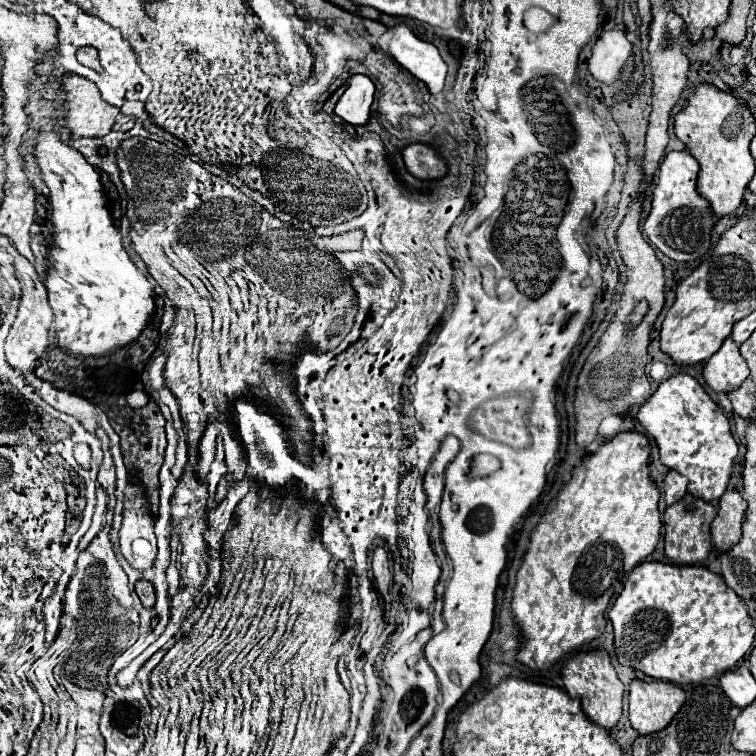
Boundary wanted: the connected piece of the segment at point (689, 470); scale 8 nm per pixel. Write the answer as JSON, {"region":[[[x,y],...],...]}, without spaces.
{"region":[[[674,375],[660,383],[656,393],[638,409],[638,423],[658,445],[660,461],[688,479],[688,493],[698,499],[720,499],[728,487],[738,443],[732,437],[730,421],[710,399],[704,387],[690,375]]]}

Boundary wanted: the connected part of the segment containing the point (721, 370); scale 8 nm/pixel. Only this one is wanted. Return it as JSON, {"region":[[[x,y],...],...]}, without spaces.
{"region":[[[728,337],[722,347],[704,365],[704,379],[714,391],[728,393],[748,377],[748,365],[740,355],[740,347]]]}

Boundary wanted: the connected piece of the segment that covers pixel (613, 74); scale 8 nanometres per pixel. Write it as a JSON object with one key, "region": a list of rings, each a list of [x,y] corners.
{"region":[[[612,29],[604,31],[596,45],[592,47],[592,57],[588,59],[588,69],[600,83],[612,85],[620,79],[632,55],[632,43],[626,39],[626,31]]]}

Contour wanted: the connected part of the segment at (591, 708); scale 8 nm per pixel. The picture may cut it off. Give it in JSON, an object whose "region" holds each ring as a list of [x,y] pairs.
{"region":[[[590,651],[590,653],[572,655],[570,659],[564,661],[562,679],[564,679],[566,693],[574,699],[580,699],[582,711],[592,723],[598,723],[606,731],[612,731],[616,727],[616,723],[620,721],[620,715],[622,715],[624,685],[620,683],[606,651]]]}

